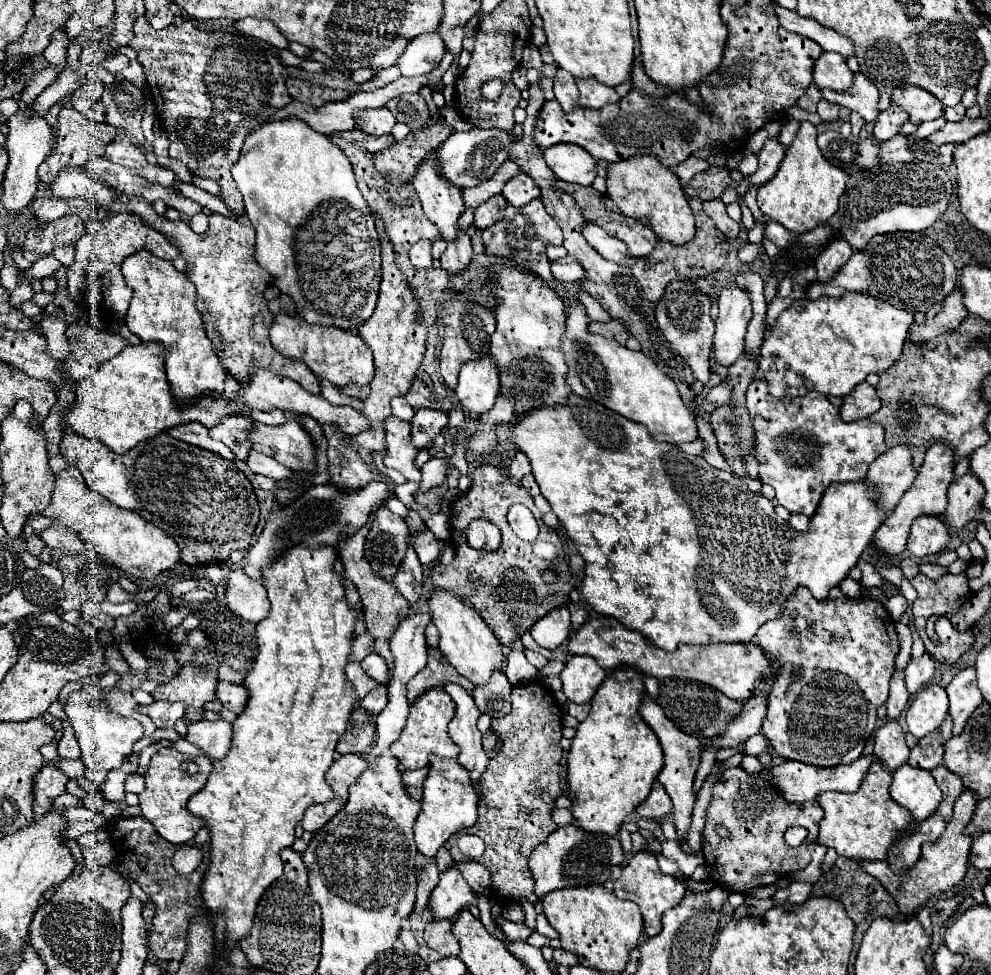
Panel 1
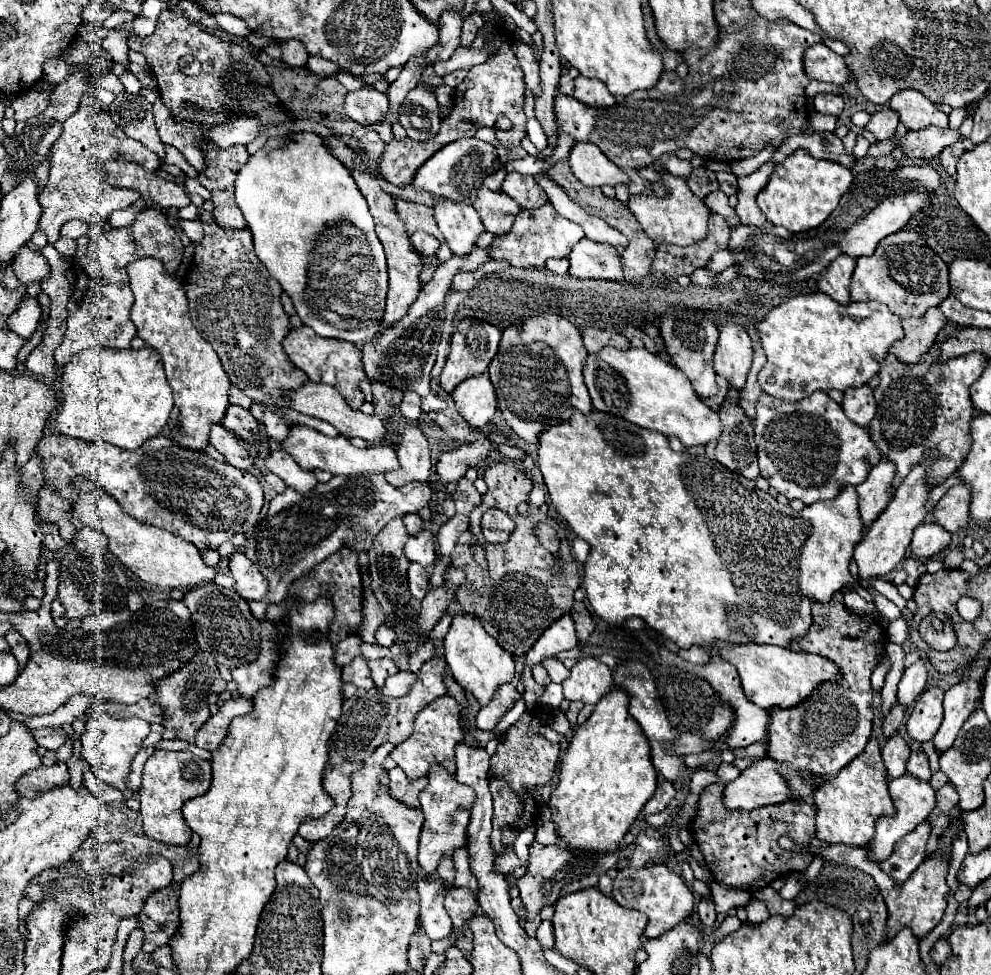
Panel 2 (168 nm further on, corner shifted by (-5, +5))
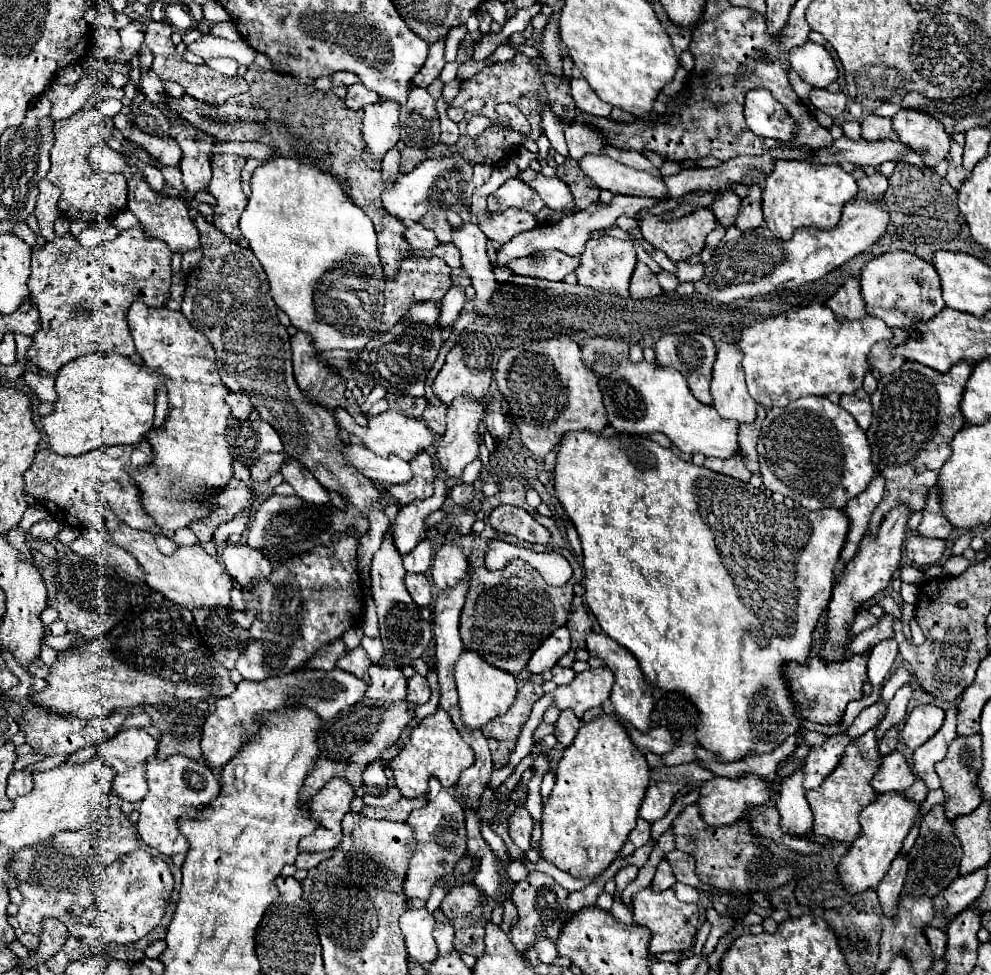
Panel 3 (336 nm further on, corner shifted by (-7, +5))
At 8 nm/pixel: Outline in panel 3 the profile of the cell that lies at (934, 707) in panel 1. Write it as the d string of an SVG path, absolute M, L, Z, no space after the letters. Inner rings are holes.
M934 704L916 706L910 712L910 716L902 728L902 738L904 738L906 746L910 750L916 750L928 738L932 738L932 734L936 734L940 730L942 722L944 722L944 710L940 706L934 706Z

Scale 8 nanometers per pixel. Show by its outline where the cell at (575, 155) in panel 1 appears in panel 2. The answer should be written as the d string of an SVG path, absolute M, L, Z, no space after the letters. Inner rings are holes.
M578 142L570 152L570 166L574 176L590 188L600 186L618 186L618 184L630 184L628 174L614 166L598 146L590 142Z

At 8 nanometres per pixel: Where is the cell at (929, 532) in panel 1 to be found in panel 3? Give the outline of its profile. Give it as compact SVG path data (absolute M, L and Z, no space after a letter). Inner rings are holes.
M910 534L906 538L906 554L912 560L912 564L928 568L934 566L946 550L946 542L940 538L928 538L920 534Z

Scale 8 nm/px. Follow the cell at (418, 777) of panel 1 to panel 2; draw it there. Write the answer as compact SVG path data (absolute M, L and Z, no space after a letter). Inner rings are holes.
M394 768L388 772L390 776L390 794L394 794L394 798L398 798L398 802L410 806L410 808L418 808L418 794L426 788L428 778L418 778L418 780L408 780L406 774L402 772L402 768Z

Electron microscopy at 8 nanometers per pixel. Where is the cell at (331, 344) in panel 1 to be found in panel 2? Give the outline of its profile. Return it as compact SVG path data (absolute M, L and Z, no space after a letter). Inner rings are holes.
M300 326L290 330L290 334L284 338L284 350L290 358L290 362L300 368L310 382L322 382L322 384L330 384L336 390L340 390L340 394L344 396L344 400L352 406L352 410L360 410L360 406L364 404L364 394L360 392L358 384L360 380L366 378L364 368L360 364L360 348L356 344L344 342L344 340L334 340L334 338L322 338L318 336L312 328L308 326Z

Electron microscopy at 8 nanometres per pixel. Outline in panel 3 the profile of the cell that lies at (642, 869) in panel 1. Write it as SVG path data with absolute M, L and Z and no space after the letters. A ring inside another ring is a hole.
M648 886L632 898L632 906L634 906L634 922L650 928L650 932L652 932L650 954L660 954L660 952L670 952L670 950L684 952L692 946L698 924L700 924L698 906L680 902L672 888L668 888L664 892L656 892L652 886Z

